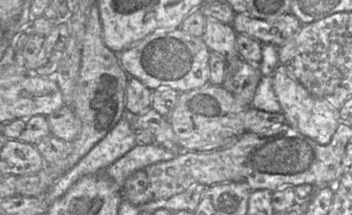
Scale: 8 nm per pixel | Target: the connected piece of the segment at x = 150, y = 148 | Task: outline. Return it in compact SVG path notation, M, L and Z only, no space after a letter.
M154 142L147 145L135 145L103 172L118 186L122 187L134 172L151 164L171 160L176 155L176 153L173 153Z

